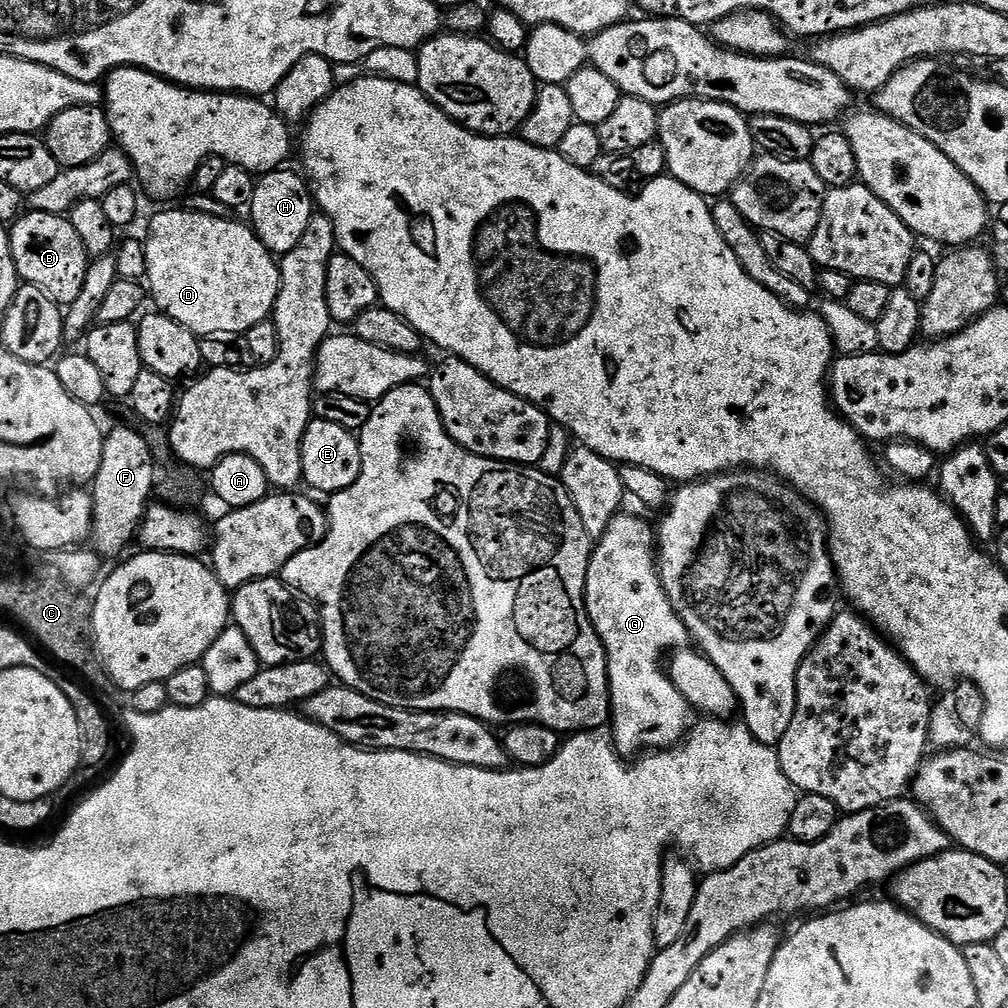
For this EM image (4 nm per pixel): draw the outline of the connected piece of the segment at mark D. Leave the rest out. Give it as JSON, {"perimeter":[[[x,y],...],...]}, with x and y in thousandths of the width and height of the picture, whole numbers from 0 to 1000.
{"perimeter":[[[176,208],[176,210],[159,210],[151,218],[151,223],[147,226],[147,238],[142,239],[145,248],[145,286],[155,297],[154,305],[162,310],[164,313],[173,315],[181,323],[185,323],[195,334],[204,331],[232,331],[233,329],[246,329],[248,323],[256,323],[256,319],[267,316],[270,307],[274,305],[274,297],[276,296],[276,288],[278,287],[278,264],[275,255],[264,248],[264,244],[260,244],[258,237],[254,235],[253,230],[245,221],[237,222],[237,217],[221,218],[220,216],[212,216],[204,212],[196,212],[195,210],[184,210]]]}

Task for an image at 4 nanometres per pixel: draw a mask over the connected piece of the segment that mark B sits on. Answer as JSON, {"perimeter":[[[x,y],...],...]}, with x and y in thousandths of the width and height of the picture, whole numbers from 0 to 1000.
{"perimeter":[[[29,209],[11,223],[10,233],[14,264],[21,279],[38,284],[55,302],[71,302],[81,289],[81,280],[85,280],[85,268],[89,261],[81,236],[77,236],[71,221],[63,214]]]}

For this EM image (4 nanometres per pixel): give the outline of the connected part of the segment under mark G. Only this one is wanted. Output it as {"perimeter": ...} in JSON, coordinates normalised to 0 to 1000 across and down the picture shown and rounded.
{"perimeter":[[[610,511],[600,529],[590,537],[587,552],[583,555],[579,604],[601,645],[605,729],[612,746],[620,752],[631,752],[648,744],[670,742],[684,725],[685,699],[681,692],[677,692],[677,688],[673,688],[662,666],[657,662],[657,656],[671,644],[680,642],[685,632],[683,622],[673,613],[655,576],[653,552],[649,547],[648,521],[646,524],[637,513]]]}

